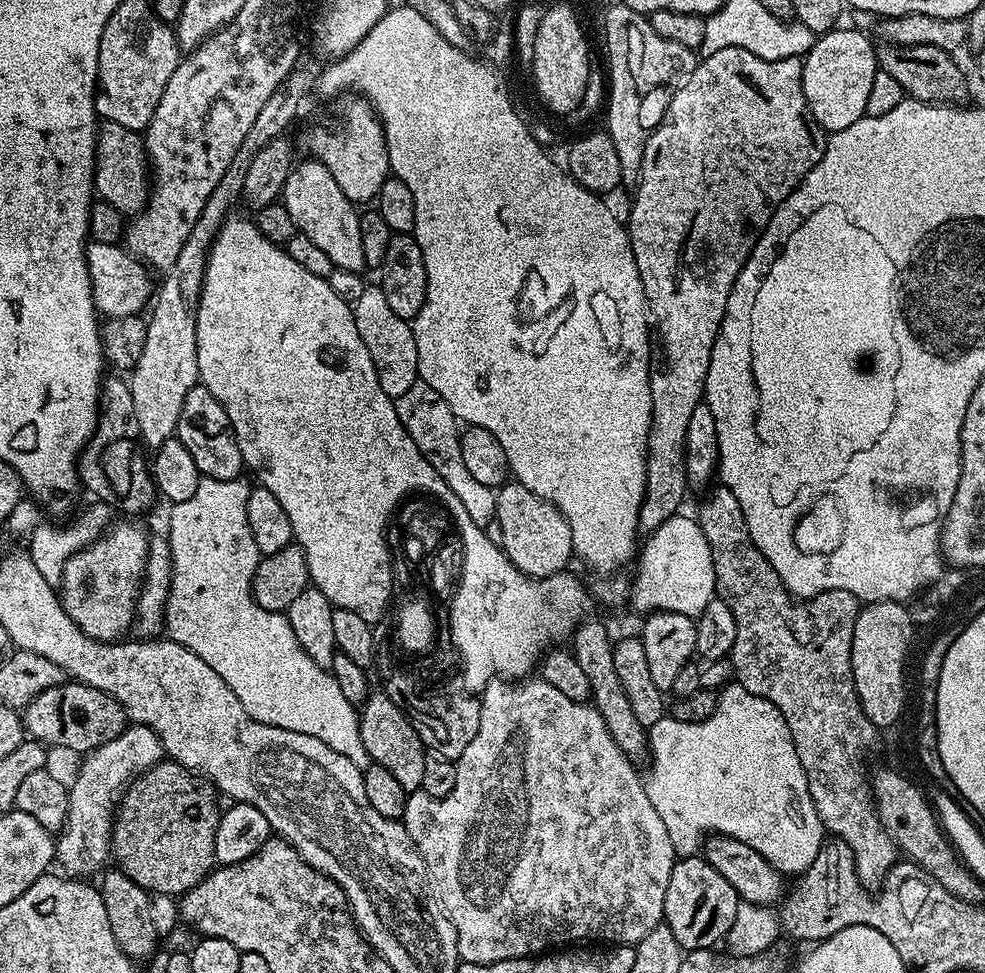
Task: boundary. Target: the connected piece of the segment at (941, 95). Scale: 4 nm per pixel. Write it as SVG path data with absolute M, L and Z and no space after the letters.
M884 44L876 53L878 68L890 74L911 99L941 106L960 106L967 101L964 100L968 96L968 84L964 81L964 72L952 59L954 59L953 53L938 46Z

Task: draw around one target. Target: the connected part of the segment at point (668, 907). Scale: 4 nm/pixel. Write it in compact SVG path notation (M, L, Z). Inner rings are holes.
M690 855L677 859L670 874L663 923L668 925L684 950L693 952L699 948L715 949L716 943L719 940L721 943L727 937L730 926L734 926L734 918L742 901L734 886L730 886L730 882L726 882L726 878L722 878L722 874L718 874L718 870L714 870L714 866L710 866L703 855Z

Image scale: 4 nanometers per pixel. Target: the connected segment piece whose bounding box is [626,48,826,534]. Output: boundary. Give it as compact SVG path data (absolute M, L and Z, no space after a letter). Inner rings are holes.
M730 48L719 50L716 54L703 57L697 63L687 80L681 84L674 94L662 122L652 131L646 142L646 150L642 158L642 170L638 177L640 185L636 188L636 197L632 200L632 213L626 219L628 241L632 243L634 262L638 262L638 274L642 278L642 286L648 303L648 315L654 325L654 332L660 335L659 344L653 347L648 361L648 399L652 410L652 418L648 422L648 451L646 453L646 483L644 485L644 505L640 508L640 528L651 534L666 518L677 515L680 499L684 496L684 488L689 487L686 478L686 462L684 447L686 446L686 426L690 422L690 414L705 399L704 383L708 380L708 371L712 368L714 357L712 347L716 336L720 333L720 323L726 315L726 306L732 293L734 282L748 261L752 247L764 232L768 220L776 212L776 207L800 185L804 175L822 158L826 143L826 133L819 122L808 110L806 94L802 88L802 70L804 65L801 57L786 57L778 61L766 61L756 57L750 50Z

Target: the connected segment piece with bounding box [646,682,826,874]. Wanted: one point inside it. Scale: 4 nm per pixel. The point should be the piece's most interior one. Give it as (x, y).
(745, 733)

